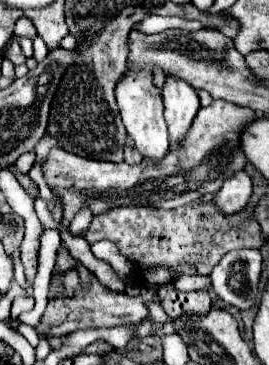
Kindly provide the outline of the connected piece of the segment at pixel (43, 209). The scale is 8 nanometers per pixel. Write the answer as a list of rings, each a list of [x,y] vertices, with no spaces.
[[[36,198],[34,208],[36,208],[36,214],[38,214],[38,218],[40,218],[40,222],[42,222],[42,226],[44,226],[44,228],[62,230],[62,224],[60,224],[60,222],[54,222],[54,218],[52,218],[52,210],[50,210],[50,204],[48,204],[46,200]]]

